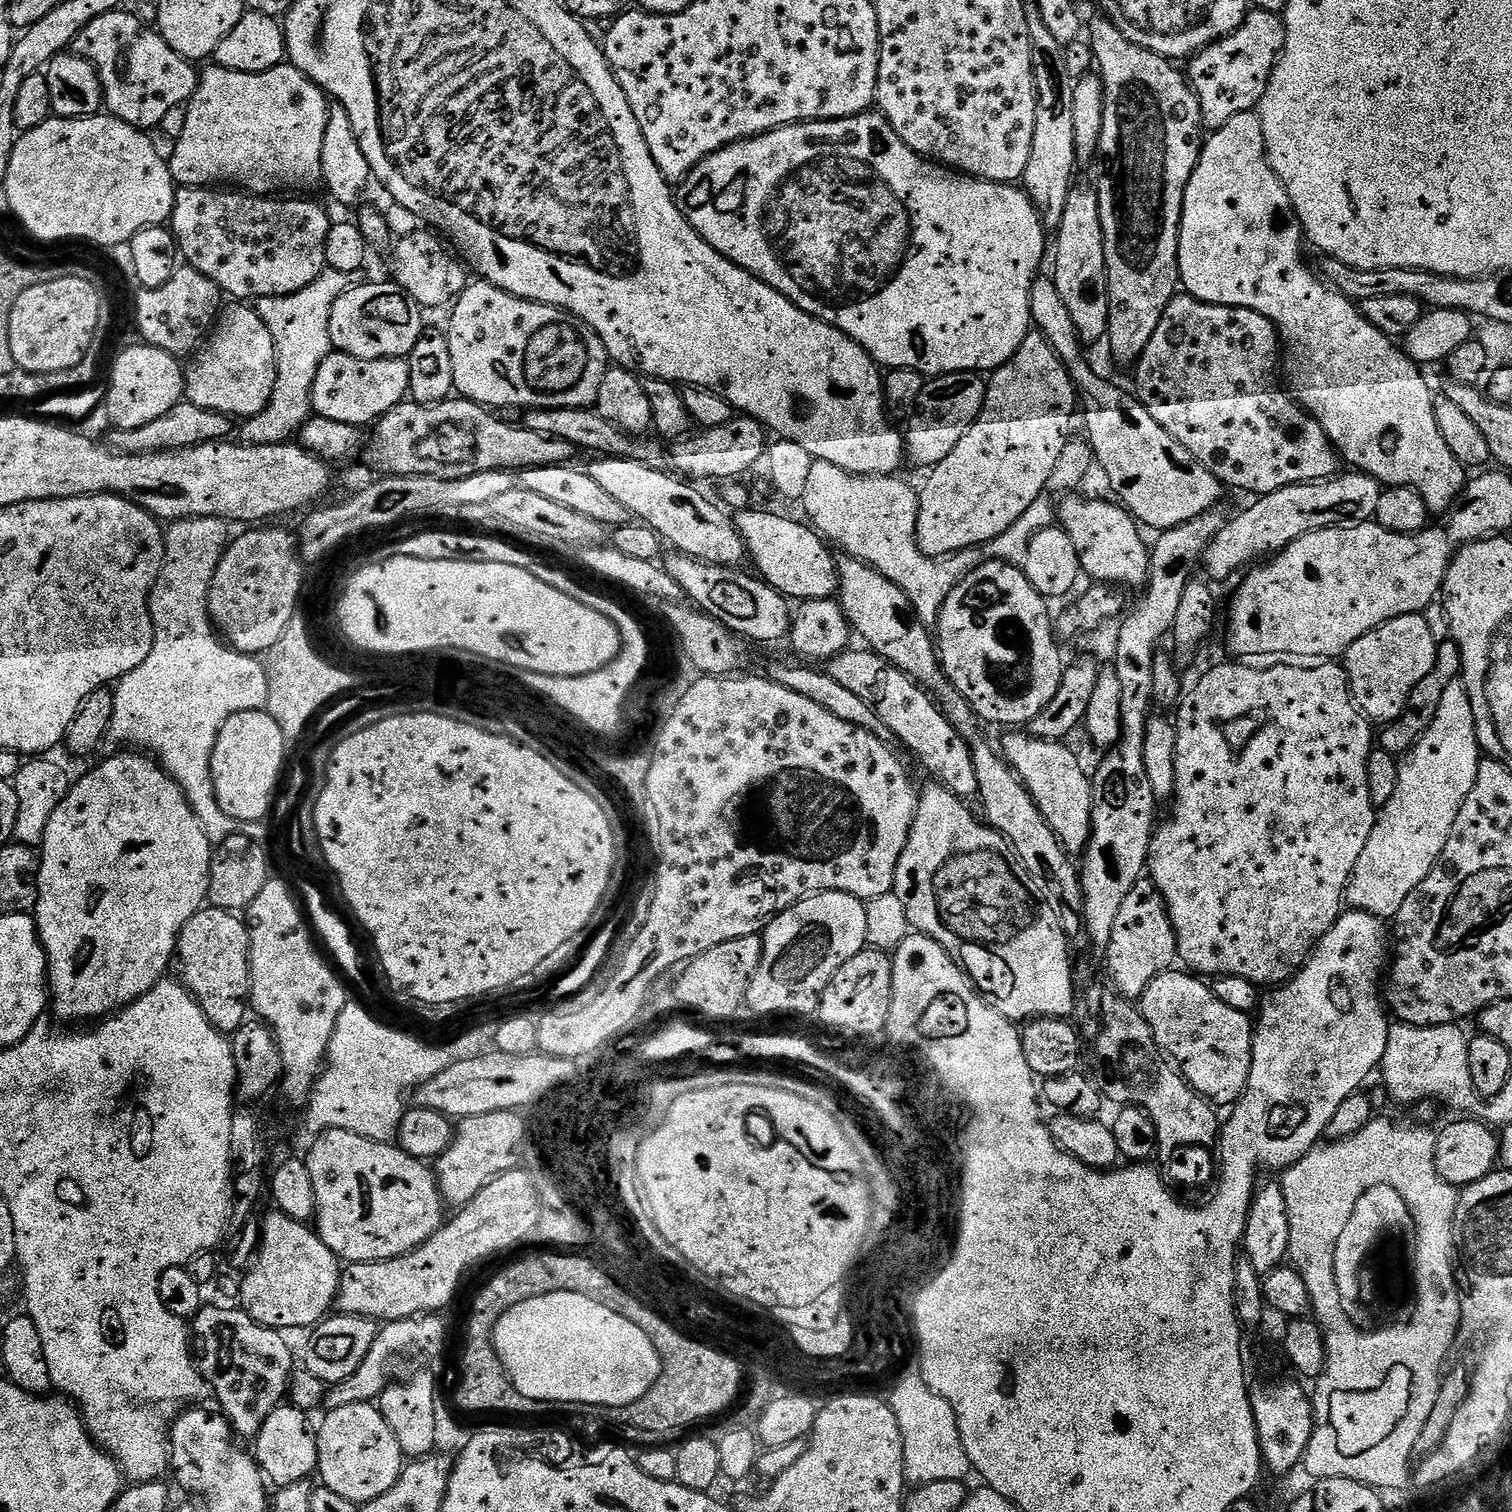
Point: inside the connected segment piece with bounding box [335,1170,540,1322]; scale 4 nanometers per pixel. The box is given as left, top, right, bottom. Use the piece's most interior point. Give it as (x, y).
(506, 1211)

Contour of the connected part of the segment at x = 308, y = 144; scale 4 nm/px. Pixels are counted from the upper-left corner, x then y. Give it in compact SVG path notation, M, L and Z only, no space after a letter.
M290 62L274 66L265 72L239 72L226 70L219 66L203 69L200 72L200 81L194 90L191 100L184 108L186 126L183 127L182 136L174 140L171 145L172 156L167 157L168 169L172 172L172 179L177 185L185 188L207 188L209 186L239 186L243 191L257 196L270 196L273 194L300 194L303 188L312 188L319 185L324 179L322 174L322 138L326 138L326 124L328 122L329 97L316 85L302 70L298 70Z

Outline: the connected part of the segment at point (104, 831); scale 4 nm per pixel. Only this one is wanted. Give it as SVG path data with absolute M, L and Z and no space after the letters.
M120 750L117 756L101 762L92 768L80 781L73 783L68 789L66 798L50 814L50 822L46 826L44 843L40 852L40 873L38 874L38 902L34 909L36 929L40 931L40 941L48 955L48 986L50 1004L64 1020L88 1020L91 1016L107 1017L142 998L154 985L165 979L164 972L174 964L176 943L182 934L182 926L194 918L201 908L205 907L210 886L210 874L214 845L206 834L202 822L198 822L198 814L190 806L186 794L178 786L159 763L151 755L140 750Z

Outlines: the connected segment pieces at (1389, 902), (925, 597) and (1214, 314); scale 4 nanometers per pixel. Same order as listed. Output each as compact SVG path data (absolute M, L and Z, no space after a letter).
M1458 678L1446 686L1442 702L1438 702L1438 714L1434 722L1430 722L1426 734L1422 734L1419 742L1399 761L1398 787L1390 802L1386 802L1386 806L1377 811L1374 830L1370 830L1366 850L1362 850L1362 858L1358 858L1358 866L1354 866L1352 877L1348 880L1346 904L1349 909L1369 912L1371 916L1381 918L1396 917L1398 910L1402 910L1402 902L1410 898L1412 891L1428 877L1430 870L1440 860L1446 838L1450 838L1454 818L1458 818L1462 802L1466 802L1470 790L1474 790L1481 759L1482 749L1476 737L1470 694L1463 679Z
M813 460L810 468L809 481L806 482L806 494L802 501L804 512L809 516L811 527L820 533L829 545L835 546L841 553L866 562L878 574L886 574L894 586L898 586L910 598L916 616L923 624L935 625L940 618L940 611L952 590L960 585L966 574L970 574L982 563L980 548L967 548L955 556L936 559L928 556L919 546L916 537L918 530L918 508L920 494L906 481L895 476L859 476L853 472L842 470L842 466L834 466L834 462Z
M1177 294L1166 306L1166 310L1162 314L1162 322L1158 322L1158 330L1154 330L1154 338L1150 338L1150 342L1146 342L1146 350L1134 365L1134 371L1136 371L1134 395L1150 412L1151 417L1158 422L1159 426L1162 426L1162 429L1166 430L1171 438L1182 442L1182 446L1186 446L1186 450L1190 450L1190 454L1194 454L1196 461L1206 470L1210 470L1210 474L1217 476L1221 484L1229 489L1241 488L1244 492L1253 492L1253 497L1259 498L1274 490L1282 490L1286 486L1314 484L1317 480L1330 480L1341 471L1340 464L1342 465L1341 457L1332 447L1332 443L1328 441L1328 436L1322 430L1319 422L1312 419L1299 404L1295 403L1291 395L1282 387L1282 376L1278 371L1281 364L1280 335L1276 333L1276 327L1272 325L1272 321L1266 319L1262 313L1249 308L1207 304L1193 296Z

